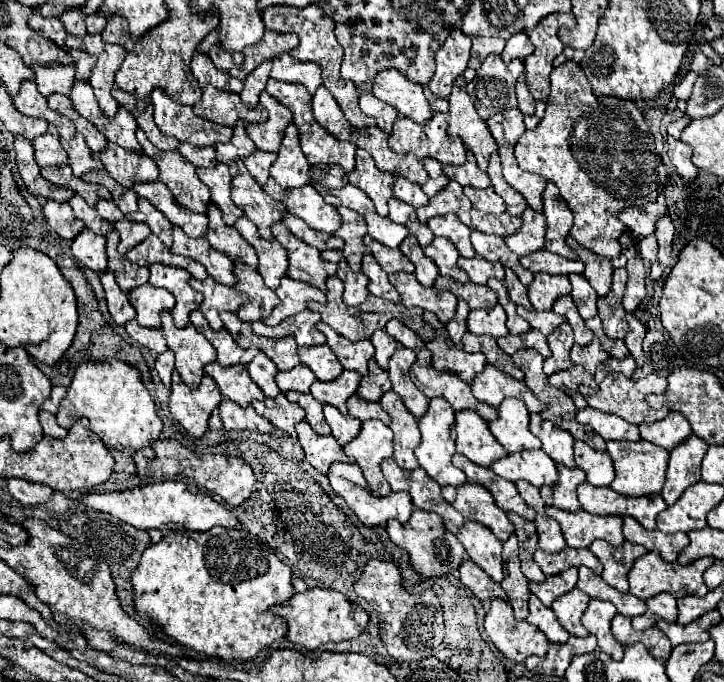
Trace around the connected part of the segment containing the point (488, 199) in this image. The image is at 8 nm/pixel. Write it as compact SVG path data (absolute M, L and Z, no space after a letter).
M464 188L464 194L470 198L472 206L480 212L486 212L486 214L502 214L506 212L504 208L504 200L500 200L500 196L494 192L494 188L486 188L486 190L480 190L480 188Z

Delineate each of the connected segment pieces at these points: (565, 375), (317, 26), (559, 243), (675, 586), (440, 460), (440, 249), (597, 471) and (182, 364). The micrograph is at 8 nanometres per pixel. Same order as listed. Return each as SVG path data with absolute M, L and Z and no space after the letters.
M572 366L570 370L564 370L564 372L552 374L552 376L550 376L550 384L552 384L554 388L560 388L562 392L566 392L566 394L574 400L574 404L576 404L578 410L582 410L582 408L586 406L586 400L584 400L582 394L578 392L578 386L584 384L584 386L590 386L590 388L594 388L594 390L598 388L598 384L594 382L592 374L584 372L584 368L576 368L576 366Z
M312 4L312 6L306 6L306 8L294 8L294 6L268 6L264 12L262 12L262 20L266 24L268 30L272 32L296 32L300 36L300 44L296 50L290 52L292 58L300 60L300 62L314 62L322 68L322 84L324 88L328 88L328 92L336 98L338 106L342 108L346 120L356 126L356 128L366 128L366 126L374 126L376 120L372 120L370 116L366 116L362 110L360 110L360 104L358 104L358 88L354 86L354 82L350 80L344 80L340 76L340 64L342 64L342 58L344 58L344 52L342 52L342 46L338 44L336 36L334 36L334 24L332 24L332 18L326 16L326 12L318 6L318 4Z
M552 182L546 184L546 190L542 194L542 202L544 202L544 216L548 220L546 250L560 254L568 260L578 260L578 254L572 248L568 248L568 244L566 244L566 236L570 232L574 216L568 210L566 202L562 200L556 184L552 184Z
M652 550L652 552L646 552L642 558L638 558L634 562L632 570L628 572L628 584L630 584L630 592L634 596L638 596L640 600L648 600L648 598L662 594L662 592L668 592L674 598L684 598L684 596L690 596L690 594L706 596L708 588L704 584L702 574L704 574L704 570L698 568L698 562L692 562L688 566L680 566L678 562L668 564L660 558L660 554L656 550Z
M436 398L430 400L428 412L418 420L418 428L422 432L422 442L420 446L414 450L420 466L426 470L426 474L430 478L434 478L440 486L460 486L466 484L466 474L456 468L452 464L452 456L454 456L454 410L452 406L444 400L444 398Z
M434 238L430 246L424 248L424 254L436 262L438 270L442 276L450 276L458 282L468 282L468 276L466 272L460 270L460 266L456 264L458 260L458 250L456 246L450 242L450 240L444 240L444 238Z
M574 442L574 458L592 486L610 486L614 480L614 464L606 452L596 452L584 442Z
M162 312L162 332L168 340L168 348L176 354L176 370L184 384L198 388L204 366L216 360L214 346L190 324L184 330L176 328L170 312Z

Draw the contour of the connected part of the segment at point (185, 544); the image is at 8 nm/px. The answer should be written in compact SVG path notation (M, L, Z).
M212 528L212 532L166 532L158 544L150 544L144 550L138 568L132 572L130 584L138 614L142 612L150 620L158 622L176 642L208 656L242 662L254 660L260 650L286 636L286 620L270 614L268 608L272 604L286 602L294 594L292 572L270 548L254 542L254 536L248 530Z

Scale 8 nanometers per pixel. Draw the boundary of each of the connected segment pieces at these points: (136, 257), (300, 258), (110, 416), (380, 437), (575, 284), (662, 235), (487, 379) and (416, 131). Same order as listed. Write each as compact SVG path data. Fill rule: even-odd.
M150 234L144 242L140 242L136 248L132 248L126 258L138 266L150 266L150 264L168 264L168 266L176 266L176 268L184 268L190 272L192 278L196 280L204 280L208 276L206 268L202 264L196 264L196 260L192 258L184 258L184 256L176 256L170 252L170 248L166 248L162 244L162 240L158 240L158 236Z
M282 222L274 224L272 232L274 232L274 238L288 252L288 262L290 262L288 276L292 280L306 282L306 284L316 286L326 292L326 280L336 274L338 266L332 262L324 262L320 258L320 250L316 250L314 246L302 242L294 234L290 234L290 230Z
M120 360L110 362L84 362L78 366L68 394L60 402L56 420L62 428L70 428L76 418L88 418L90 430L114 450L142 450L158 440L162 432L162 420L156 414L156 404L142 384L142 376L134 366Z
M368 420L362 424L360 434L344 446L346 456L356 458L356 464L362 468L362 474L368 482L368 488L376 496L390 494L390 484L384 480L380 472L380 464L384 458L394 454L392 448L392 430L378 420Z
M572 274L568 276L570 282L572 282L572 300L574 304L578 306L578 312L584 320L596 316L596 300L598 300L598 294L596 290L588 284L588 280L582 276L582 274Z
M664 216L658 220L656 226L656 238L658 238L658 264L652 264L650 268L650 276L654 280L658 280L664 270L670 264L670 252L672 252L672 238L674 238L674 224L670 220L670 216Z
M490 364L472 382L472 394L480 402L494 408L498 408L504 398L512 396L512 398L520 398L530 414L544 410L544 404L540 404L540 400L536 400L532 392L528 392L528 386L524 382L512 380L512 376L504 376L504 372L500 372L498 368L490 368Z
M434 114L428 124L412 124L398 118L390 134L390 150L398 154L414 154L418 160L434 158L440 164L464 164L466 148L460 138L448 134L448 114Z

